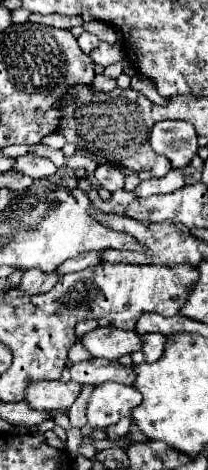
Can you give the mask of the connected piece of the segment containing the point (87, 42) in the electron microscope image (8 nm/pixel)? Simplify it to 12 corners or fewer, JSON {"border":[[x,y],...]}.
{"border":[[88,32],[80,34],[82,52],[90,54],[100,40]]}

